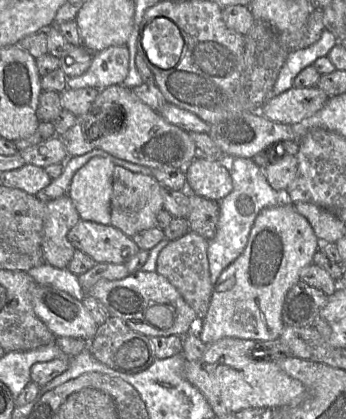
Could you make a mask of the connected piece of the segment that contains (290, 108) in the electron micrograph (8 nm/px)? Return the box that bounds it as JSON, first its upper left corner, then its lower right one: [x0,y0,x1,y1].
[259,86,329,125]

